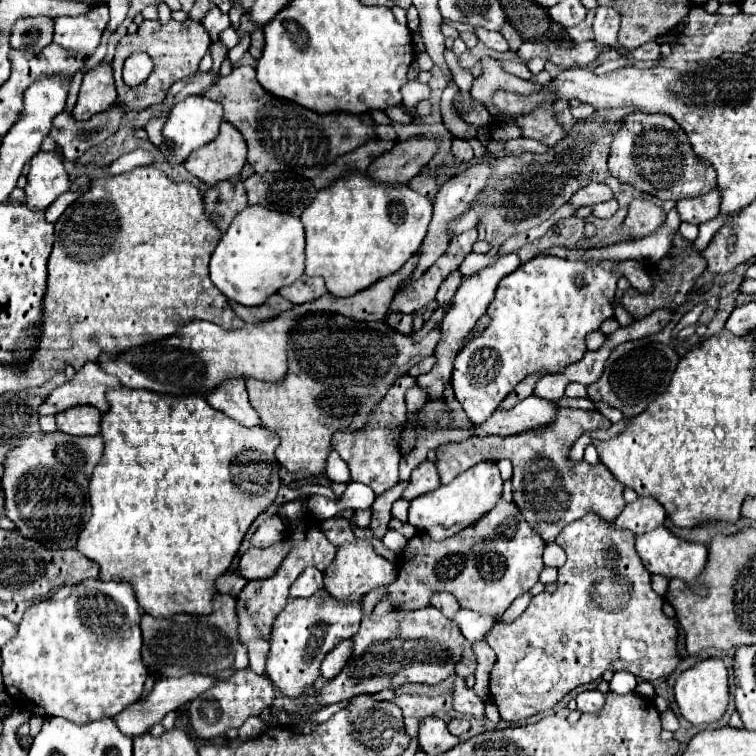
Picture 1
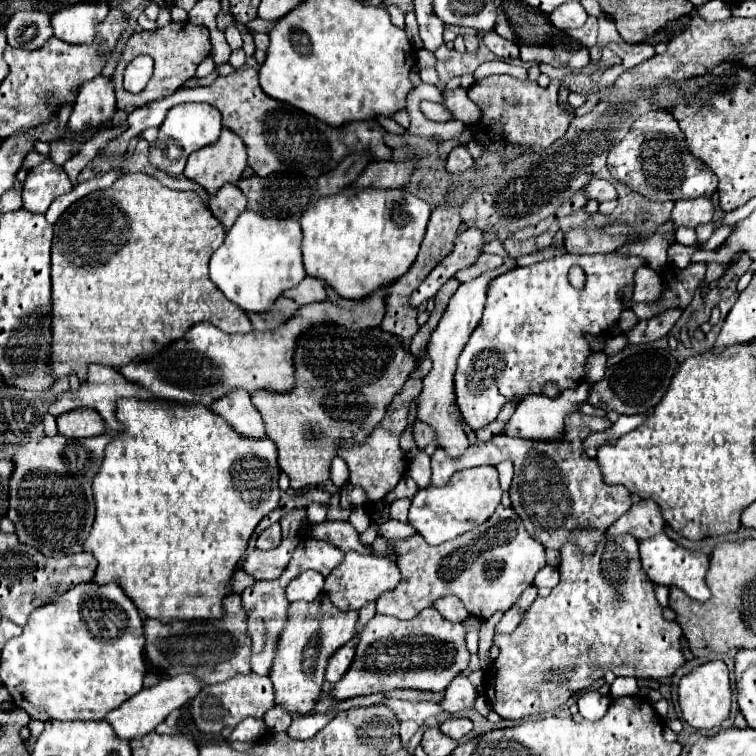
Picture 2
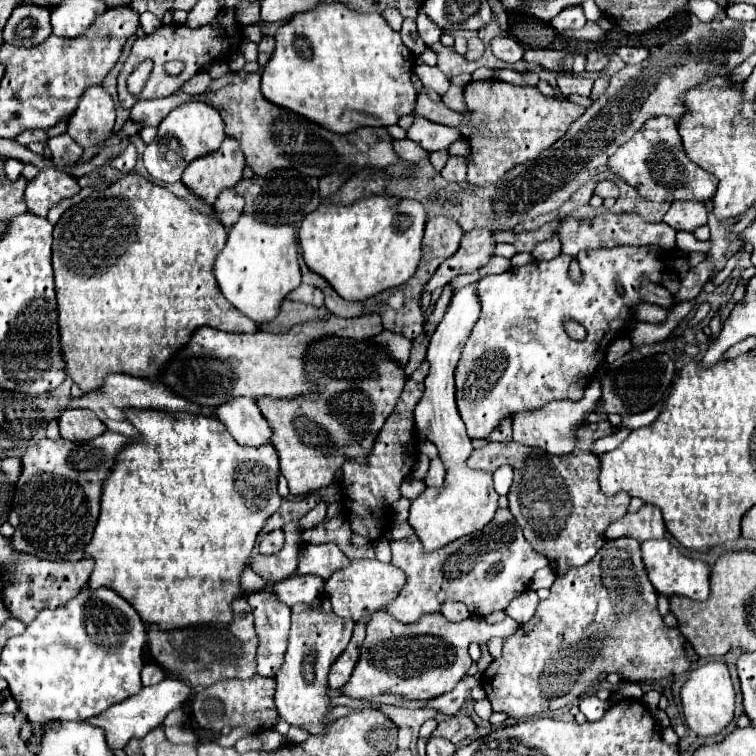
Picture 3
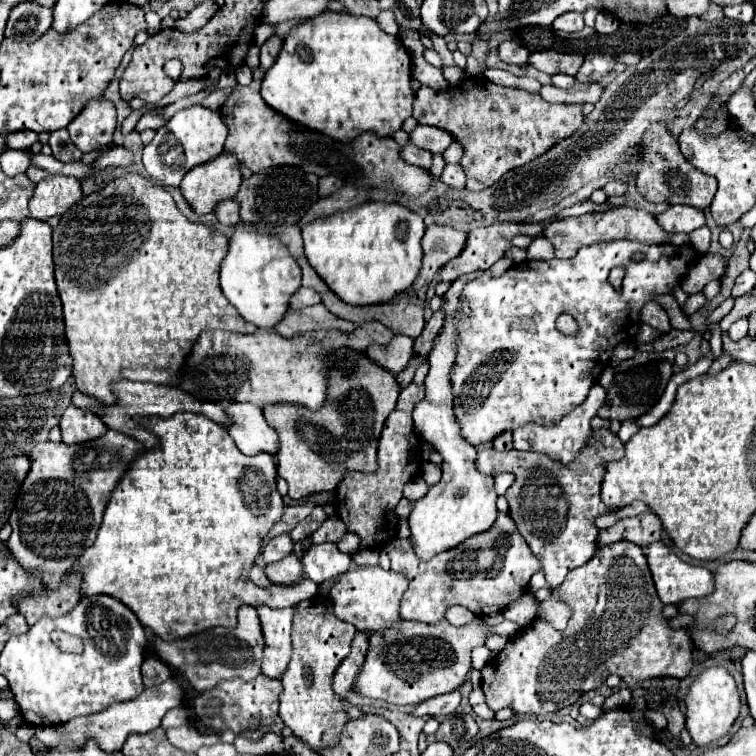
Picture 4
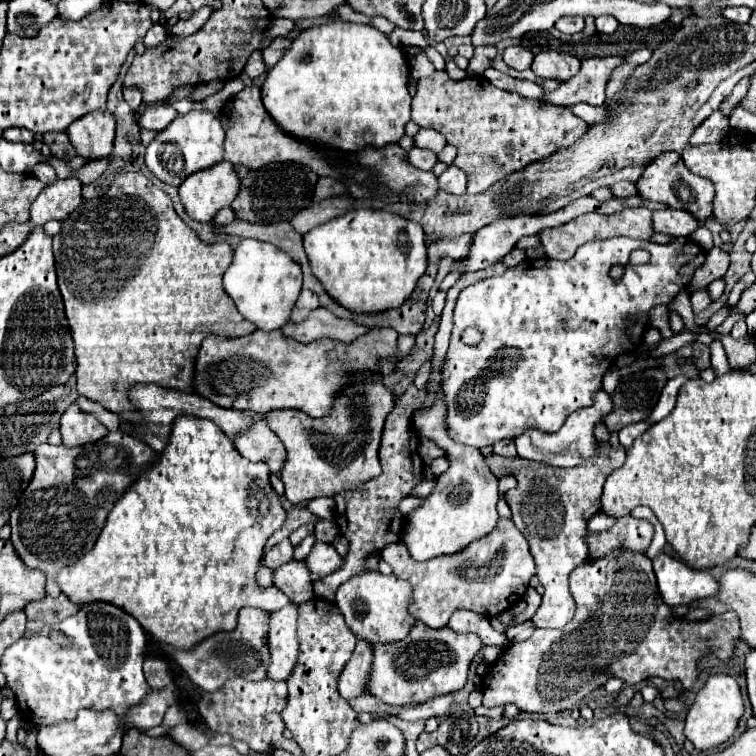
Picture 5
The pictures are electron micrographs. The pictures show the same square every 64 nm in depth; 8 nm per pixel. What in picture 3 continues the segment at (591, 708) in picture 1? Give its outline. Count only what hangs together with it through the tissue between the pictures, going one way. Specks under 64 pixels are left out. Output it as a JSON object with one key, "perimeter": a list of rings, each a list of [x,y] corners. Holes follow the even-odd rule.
{"perimeter":[[[588,696],[588,698],[584,698],[584,700],[580,702],[580,712],[582,712],[588,720],[600,720],[600,718],[604,716],[604,712],[606,712],[608,706],[610,706],[608,700],[602,702],[602,700],[598,700],[596,696]]]}

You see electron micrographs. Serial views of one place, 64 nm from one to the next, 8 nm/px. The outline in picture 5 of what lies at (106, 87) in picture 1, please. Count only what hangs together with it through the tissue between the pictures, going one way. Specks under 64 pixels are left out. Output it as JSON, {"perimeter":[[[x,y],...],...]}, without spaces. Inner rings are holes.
{"perimeter":[[[94,112],[76,120],[66,134],[78,156],[88,160],[108,158],[114,144],[114,120],[106,112]]]}

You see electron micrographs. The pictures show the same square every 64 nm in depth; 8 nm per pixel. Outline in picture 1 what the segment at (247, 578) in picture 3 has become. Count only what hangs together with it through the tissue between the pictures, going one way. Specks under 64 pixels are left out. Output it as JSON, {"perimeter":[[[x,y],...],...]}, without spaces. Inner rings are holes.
{"perimeter":[[[228,572],[228,574],[222,576],[220,582],[216,582],[216,586],[218,586],[218,592],[220,592],[220,594],[232,594],[232,596],[238,596],[240,590],[246,586],[246,582],[248,582],[248,580],[240,578],[238,572]]]}

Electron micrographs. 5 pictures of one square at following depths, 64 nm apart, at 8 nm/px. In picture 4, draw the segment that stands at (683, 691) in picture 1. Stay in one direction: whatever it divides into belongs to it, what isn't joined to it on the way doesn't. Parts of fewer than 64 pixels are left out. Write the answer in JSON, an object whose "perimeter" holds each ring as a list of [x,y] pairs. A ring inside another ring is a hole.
{"perimeter":[[[712,666],[702,672],[688,690],[686,696],[686,730],[696,746],[706,746],[728,734],[740,714],[740,694],[734,678],[722,666]]]}

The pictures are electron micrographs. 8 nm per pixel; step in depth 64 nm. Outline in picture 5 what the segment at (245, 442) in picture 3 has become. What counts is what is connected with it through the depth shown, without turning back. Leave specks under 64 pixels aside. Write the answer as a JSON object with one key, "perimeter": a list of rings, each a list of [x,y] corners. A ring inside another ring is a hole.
{"perimeter":[[[256,424],[252,432],[244,432],[244,436],[236,440],[236,450],[250,462],[268,464],[270,474],[280,476],[286,460],[286,452],[278,436],[266,424]]]}

